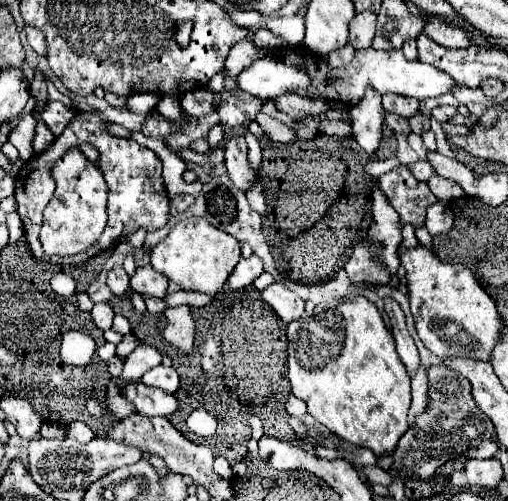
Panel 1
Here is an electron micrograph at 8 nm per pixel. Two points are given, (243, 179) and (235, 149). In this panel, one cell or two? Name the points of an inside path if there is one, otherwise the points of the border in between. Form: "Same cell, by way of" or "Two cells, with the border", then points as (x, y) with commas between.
Same cell, by way of (230, 157)

